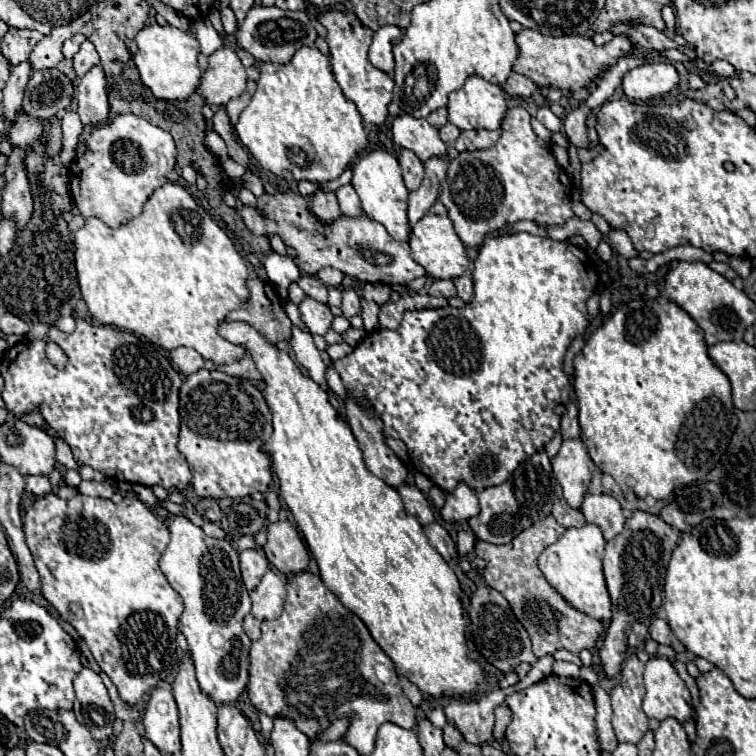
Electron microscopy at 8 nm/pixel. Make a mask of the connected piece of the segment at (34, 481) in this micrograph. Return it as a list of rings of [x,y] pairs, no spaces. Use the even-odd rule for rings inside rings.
[[[29,475],[29,477],[25,477],[25,481],[27,481],[25,493],[33,495],[33,497],[41,497],[41,495],[51,493],[51,483],[49,483],[47,477],[33,477],[33,475]]]

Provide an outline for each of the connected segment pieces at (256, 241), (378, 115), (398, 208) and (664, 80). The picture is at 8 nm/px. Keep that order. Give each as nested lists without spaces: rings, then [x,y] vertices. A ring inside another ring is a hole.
[[[129,61],[121,75],[115,75],[109,79],[109,87],[107,87],[107,93],[109,93],[109,105],[111,105],[111,111],[109,111],[109,119],[121,115],[121,113],[133,113],[137,117],[143,117],[147,119],[149,123],[161,127],[163,131],[169,131],[173,135],[173,141],[177,143],[177,165],[183,167],[183,165],[191,165],[195,167],[205,179],[207,179],[207,203],[211,205],[211,209],[223,219],[227,221],[227,225],[235,223],[235,227],[229,227],[233,233],[237,233],[239,237],[243,237],[251,249],[259,255],[259,257],[265,257],[267,253],[271,253],[271,245],[269,245],[269,239],[267,237],[255,237],[251,235],[245,225],[239,221],[235,209],[229,209],[223,199],[221,199],[221,185],[223,185],[223,177],[221,177],[221,171],[219,171],[219,163],[217,159],[203,147],[203,137],[205,137],[205,129],[207,129],[207,123],[201,115],[201,107],[205,105],[205,101],[201,99],[201,95],[193,93],[187,101],[159,101],[151,95],[151,91],[141,83],[139,75],[137,75],[137,69],[135,65]]]
[[[337,9],[321,11],[319,21],[327,29],[325,39],[327,39],[327,45],[331,51],[331,67],[333,67],[335,79],[337,79],[343,95],[357,105],[357,111],[361,113],[365,125],[383,125],[389,115],[387,107],[393,99],[393,85],[395,83],[387,73],[375,69],[371,65],[371,61],[367,59],[367,49],[373,39],[373,31],[369,27],[361,25],[357,21],[357,17],[341,13]]]
[[[377,149],[377,151],[371,151],[363,157],[359,157],[353,163],[351,185],[355,187],[355,191],[361,199],[361,207],[369,219],[375,219],[377,223],[381,223],[393,239],[397,239],[397,241],[409,239],[409,221],[407,221],[409,191],[403,185],[401,169],[393,155],[389,155],[385,149]]]
[[[645,63],[627,71],[621,79],[623,93],[629,99],[649,99],[671,91],[679,83],[679,73],[671,63]]]

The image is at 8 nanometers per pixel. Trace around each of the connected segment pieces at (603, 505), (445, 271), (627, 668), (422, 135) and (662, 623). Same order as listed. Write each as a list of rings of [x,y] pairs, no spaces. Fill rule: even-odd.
[[[585,495],[581,513],[585,515],[587,523],[593,523],[603,531],[605,541],[611,541],[615,535],[619,535],[625,523],[619,501],[609,495]]]
[[[425,215],[411,233],[409,239],[411,245],[411,257],[427,271],[427,275],[431,275],[433,279],[455,279],[459,275],[463,275],[469,267],[469,259],[467,259],[467,251],[461,243],[461,239],[455,235],[453,231],[453,223],[449,217],[439,217],[439,215]]]
[[[631,655],[621,669],[619,685],[611,691],[613,731],[617,741],[637,743],[649,729],[649,719],[641,709],[643,703],[643,663]]]
[[[399,115],[393,121],[393,141],[413,151],[421,161],[427,161],[437,155],[447,155],[445,143],[439,139],[435,127],[431,127],[425,119],[415,119],[411,115]]]
[[[655,619],[655,621],[651,623],[651,627],[649,627],[649,633],[651,633],[651,639],[657,641],[659,645],[669,645],[669,647],[681,651],[681,645],[679,645],[679,641],[673,637],[673,633],[671,633],[671,629],[669,629],[669,625],[667,625],[665,619]]]

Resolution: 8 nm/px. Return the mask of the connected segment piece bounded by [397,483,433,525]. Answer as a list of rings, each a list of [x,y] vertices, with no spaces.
[[[403,483],[397,487],[401,499],[403,499],[403,505],[405,505],[405,511],[409,511],[415,519],[419,519],[421,525],[427,525],[433,521],[433,511],[429,507],[429,501],[427,497],[411,483]]]

